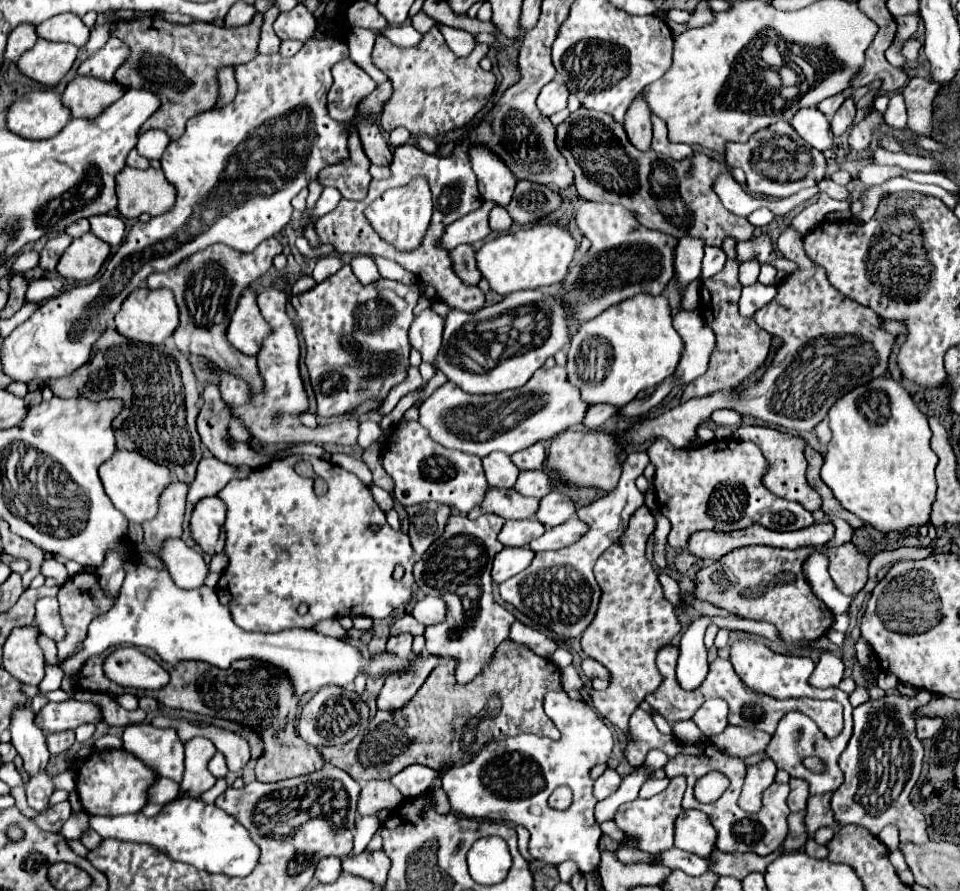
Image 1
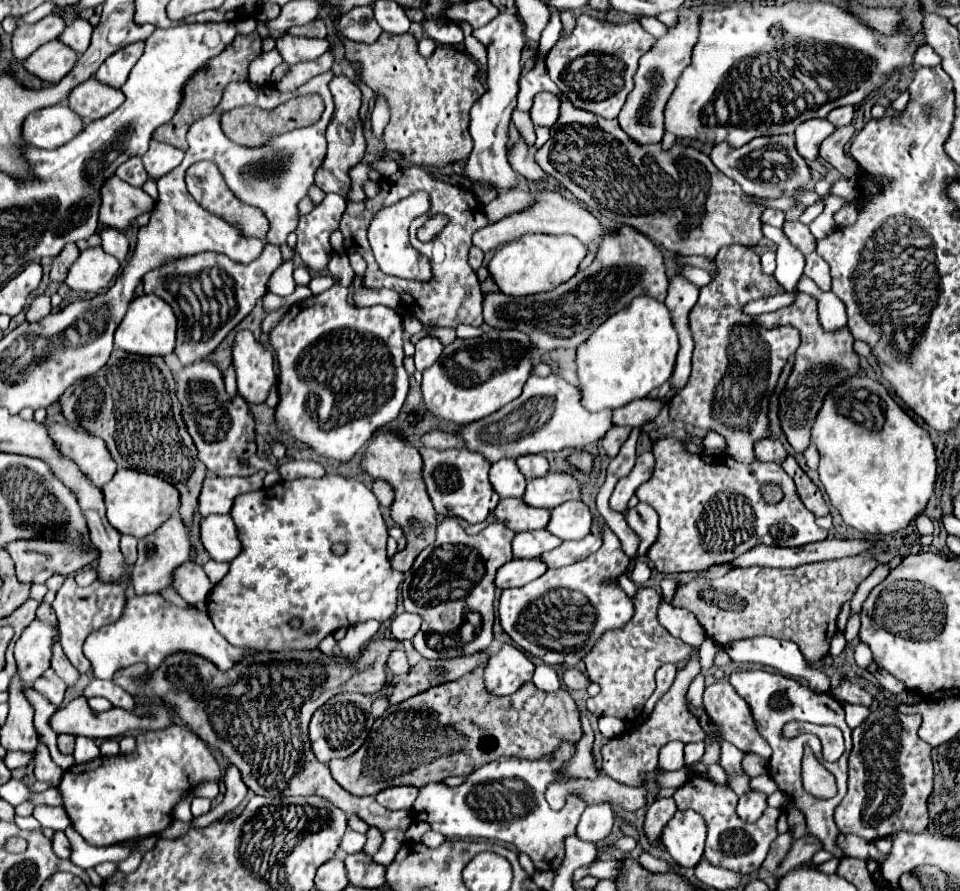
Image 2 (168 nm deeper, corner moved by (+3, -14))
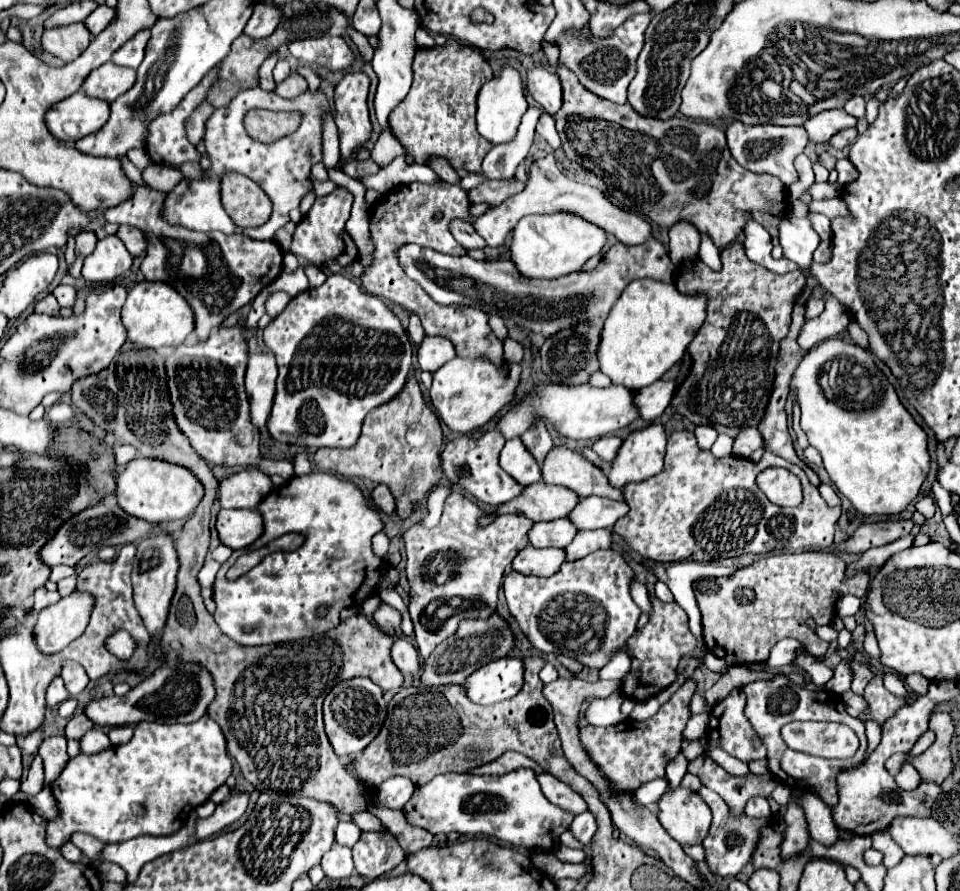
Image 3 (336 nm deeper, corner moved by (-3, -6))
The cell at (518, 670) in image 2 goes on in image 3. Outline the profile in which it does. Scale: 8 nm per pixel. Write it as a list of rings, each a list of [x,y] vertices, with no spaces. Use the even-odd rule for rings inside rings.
[[[503,657],[491,661],[469,675],[465,687],[469,699],[479,705],[493,705],[511,699],[523,687],[523,659]]]

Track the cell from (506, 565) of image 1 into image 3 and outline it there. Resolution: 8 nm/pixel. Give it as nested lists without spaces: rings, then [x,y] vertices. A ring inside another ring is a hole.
[[[527,545],[523,551],[517,553],[513,559],[513,569],[523,575],[539,575],[549,577],[559,571],[561,563],[565,561],[565,551],[559,549],[535,549]]]

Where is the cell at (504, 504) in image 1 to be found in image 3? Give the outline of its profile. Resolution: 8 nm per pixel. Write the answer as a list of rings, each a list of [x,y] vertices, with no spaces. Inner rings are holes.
[[[533,483],[525,487],[523,495],[513,499],[517,513],[529,517],[531,521],[553,521],[559,517],[567,517],[577,501],[577,493],[545,483]]]

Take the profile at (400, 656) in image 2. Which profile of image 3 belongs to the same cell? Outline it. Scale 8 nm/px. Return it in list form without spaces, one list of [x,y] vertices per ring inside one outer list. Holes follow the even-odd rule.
[[[397,639],[393,643],[391,657],[403,675],[413,675],[419,671],[419,653],[407,639]]]

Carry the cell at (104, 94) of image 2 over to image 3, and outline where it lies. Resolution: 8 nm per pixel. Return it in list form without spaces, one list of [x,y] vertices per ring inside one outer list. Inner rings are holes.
[[[107,61],[105,65],[97,67],[89,73],[83,83],[83,91],[89,97],[99,97],[107,103],[113,103],[119,95],[127,93],[135,85],[135,71],[127,67],[117,67],[115,63]]]

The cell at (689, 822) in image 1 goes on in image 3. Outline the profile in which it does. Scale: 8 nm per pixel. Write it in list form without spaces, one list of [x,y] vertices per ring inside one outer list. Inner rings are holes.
[[[677,787],[659,799],[659,821],[679,845],[699,845],[711,827],[711,809],[695,791]]]

